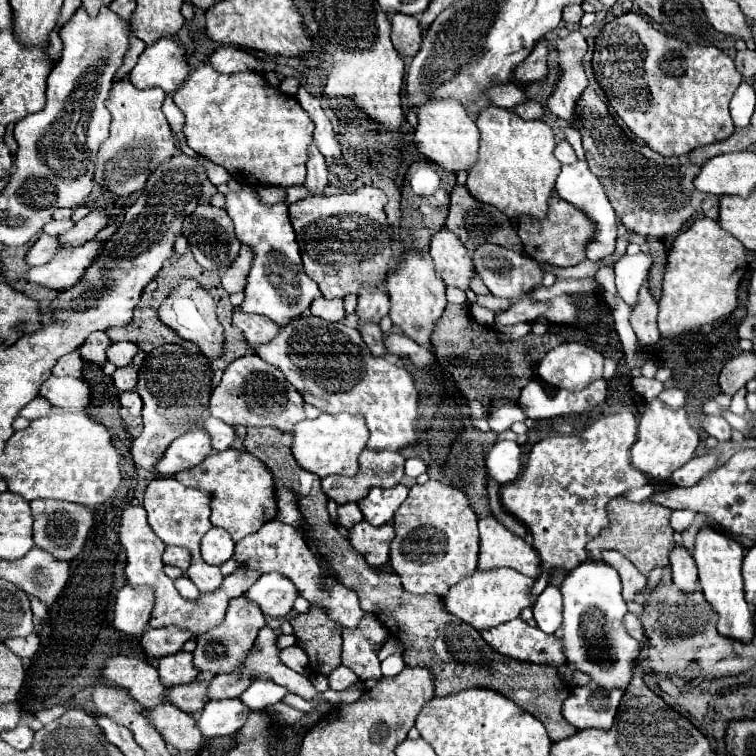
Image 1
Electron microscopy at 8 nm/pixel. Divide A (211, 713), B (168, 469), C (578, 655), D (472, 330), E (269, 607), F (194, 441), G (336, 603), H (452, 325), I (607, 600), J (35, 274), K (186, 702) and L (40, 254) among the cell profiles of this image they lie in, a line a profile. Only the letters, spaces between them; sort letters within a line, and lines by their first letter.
A
B F
C I
D H
E
G
J
K
L

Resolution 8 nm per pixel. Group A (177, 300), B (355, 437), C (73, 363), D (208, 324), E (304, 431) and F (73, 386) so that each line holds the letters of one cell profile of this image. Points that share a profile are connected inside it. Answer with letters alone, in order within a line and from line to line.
A D
B E
C
F

